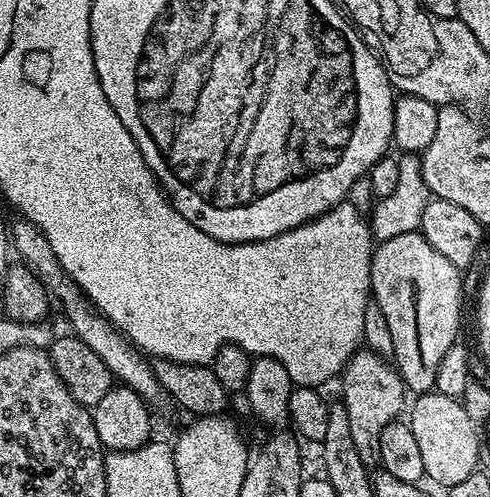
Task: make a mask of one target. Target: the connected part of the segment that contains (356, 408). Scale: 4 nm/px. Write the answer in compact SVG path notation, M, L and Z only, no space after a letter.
M368 351L353 354L343 370L344 377L345 382L341 385L342 391L345 392L343 404L347 411L347 423L351 423L351 439L355 443L355 451L359 451L359 459L363 459L366 467L380 466L379 438L383 435L383 427L402 416L406 408L406 387L401 382L396 368L386 358Z

